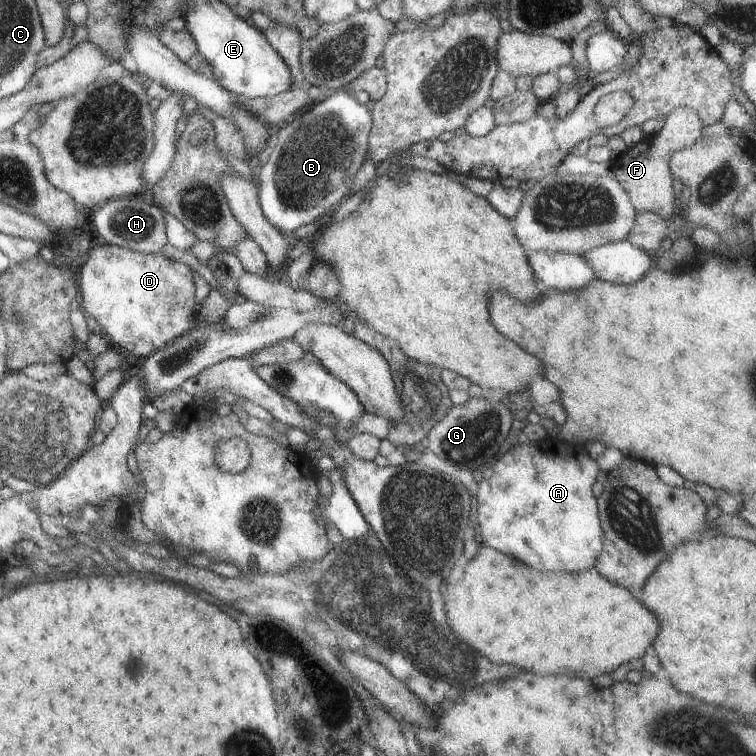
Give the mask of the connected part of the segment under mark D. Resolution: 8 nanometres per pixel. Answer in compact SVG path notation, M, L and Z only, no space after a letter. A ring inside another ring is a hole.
M101 244L87 249L79 268L79 307L98 324L110 342L111 347L123 348L127 354L145 358L173 338L185 334L189 328L198 324L193 303L193 274L187 264L169 260L161 251L157 253L140 253L118 247L114 244Z

